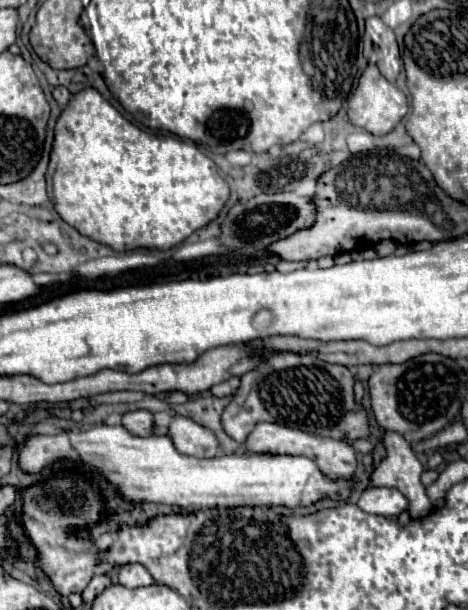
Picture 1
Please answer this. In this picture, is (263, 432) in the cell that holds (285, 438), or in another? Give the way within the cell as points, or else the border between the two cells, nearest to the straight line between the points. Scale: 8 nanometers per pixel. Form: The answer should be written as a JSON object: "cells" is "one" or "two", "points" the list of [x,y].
{"cells":"one","points":[[277,440]]}

